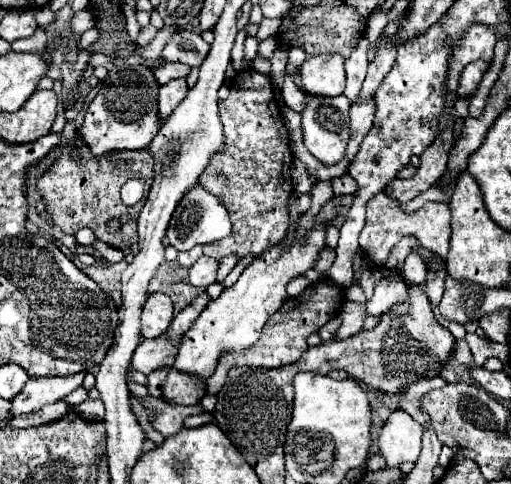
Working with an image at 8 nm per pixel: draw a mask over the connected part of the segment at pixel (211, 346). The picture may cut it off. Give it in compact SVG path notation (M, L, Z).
M326 202L324 208L318 212L318 224L306 238L306 242L300 242L300 236L296 234L294 244L288 250L282 250L280 244L266 250L262 256L258 256L238 278L238 282L230 288L226 288L216 300L210 300L210 304L200 312L196 322L190 326L190 330L184 334L180 350L174 360L174 368L178 372L188 372L194 378L198 378L204 386L206 380L212 376L214 368L218 366L218 360L224 352L242 352L250 348L258 336L266 320L284 304L288 298L286 284L312 268L316 262L318 252L324 248L324 234L326 224L336 216L334 202Z

